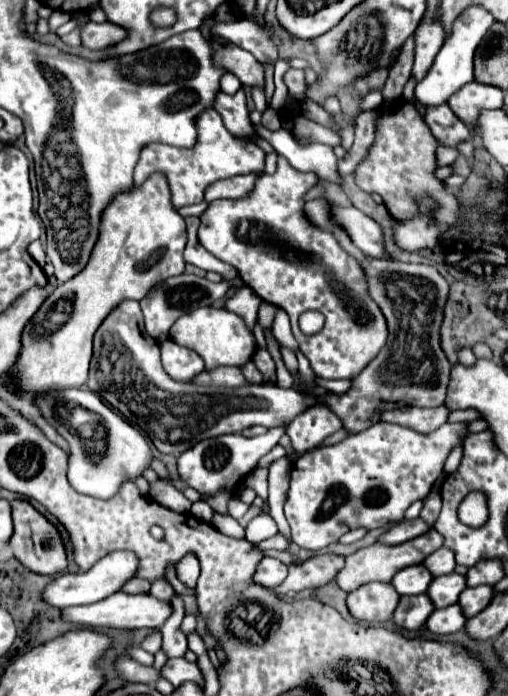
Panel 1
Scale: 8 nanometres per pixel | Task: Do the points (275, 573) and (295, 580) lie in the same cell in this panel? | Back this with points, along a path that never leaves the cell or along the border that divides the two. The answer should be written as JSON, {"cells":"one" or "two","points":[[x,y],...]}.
{"cells":"two","points":[[273,589],[276,588],[276,586],[279,586],[286,579],[289,567]]}

